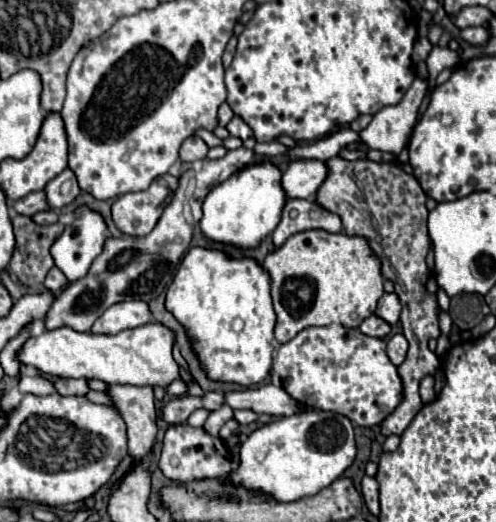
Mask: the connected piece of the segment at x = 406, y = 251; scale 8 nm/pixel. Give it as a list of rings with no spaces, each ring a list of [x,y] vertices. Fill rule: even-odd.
[[[339,156],[327,160],[329,176],[317,192],[317,202],[341,216],[343,232],[349,236],[365,236],[373,252],[381,260],[383,278],[393,280],[395,294],[401,300],[401,324],[403,334],[409,342],[407,360],[399,366],[399,376],[403,378],[403,402],[397,410],[381,422],[383,434],[403,434],[411,424],[415,414],[423,408],[419,396],[419,384],[427,374],[435,374],[439,368],[439,358],[429,350],[427,342],[433,334],[439,334],[439,304],[437,304],[437,282],[425,264],[429,252],[427,234],[427,208],[425,192],[417,184],[415,176],[407,174],[389,162],[369,162],[369,160],[343,160]]]

